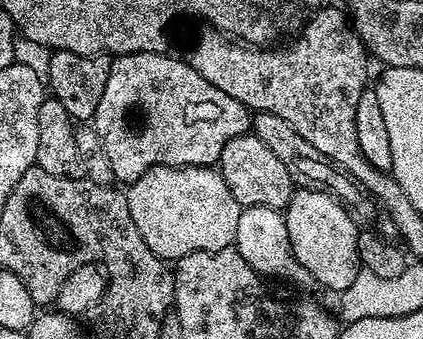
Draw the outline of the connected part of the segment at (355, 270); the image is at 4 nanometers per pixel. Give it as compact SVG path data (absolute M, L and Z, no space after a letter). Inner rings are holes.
M298 189L284 208L288 237L296 261L308 269L311 280L334 293L340 293L356 281L360 270L358 261L358 233L355 216L330 194L321 189Z

